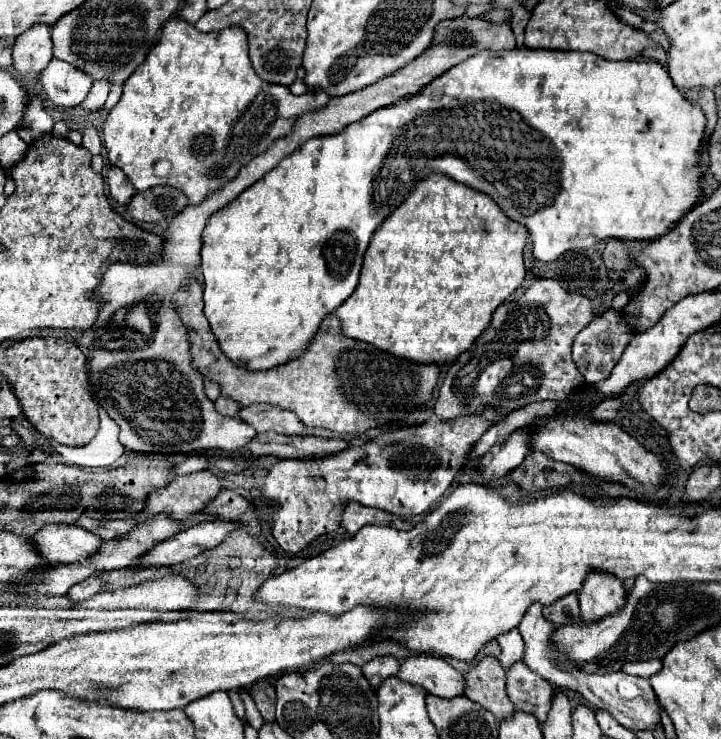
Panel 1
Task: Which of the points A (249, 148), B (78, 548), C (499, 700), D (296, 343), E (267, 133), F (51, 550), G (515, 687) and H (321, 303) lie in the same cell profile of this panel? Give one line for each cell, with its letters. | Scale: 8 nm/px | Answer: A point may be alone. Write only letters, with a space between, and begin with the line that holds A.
A E
B F
C
D H
G

